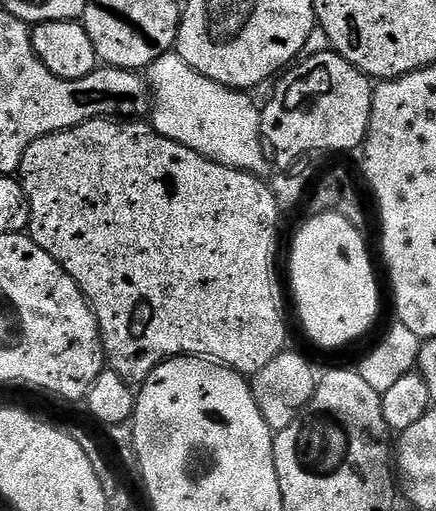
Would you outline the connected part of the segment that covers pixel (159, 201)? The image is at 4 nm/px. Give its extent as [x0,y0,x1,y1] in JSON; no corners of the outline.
[16,118,287,386]

